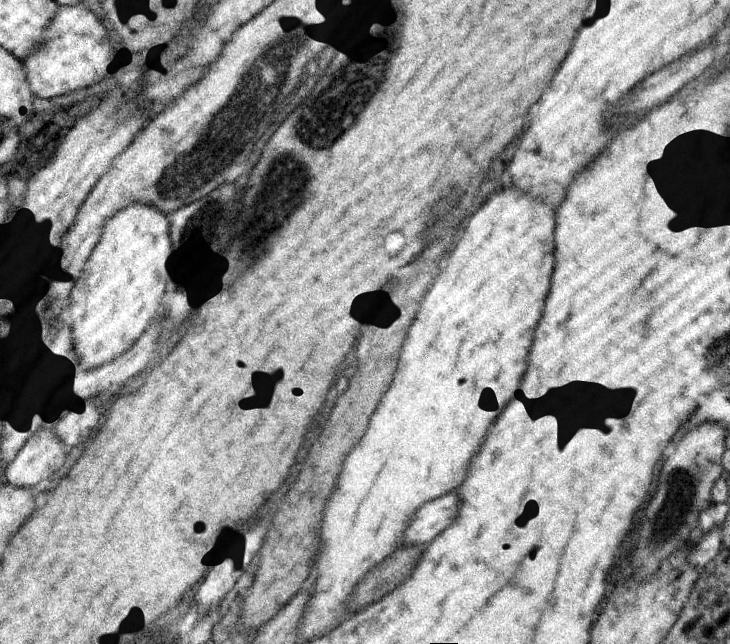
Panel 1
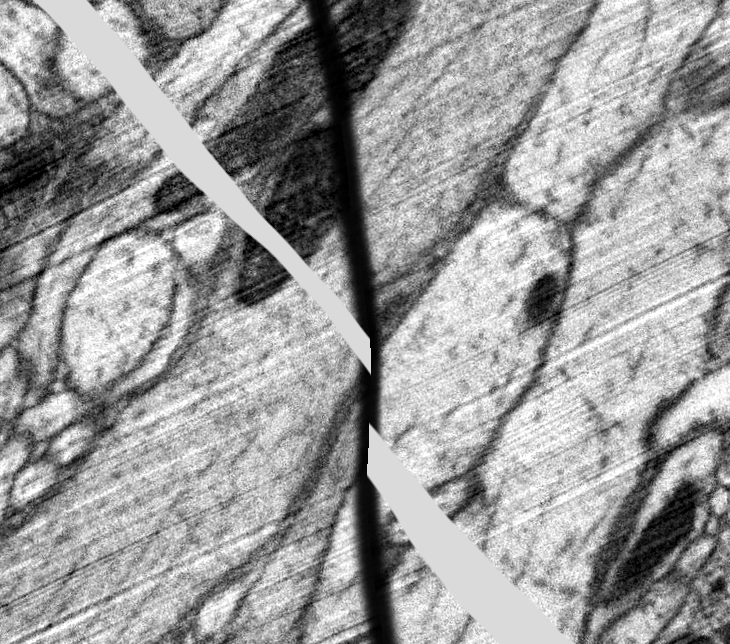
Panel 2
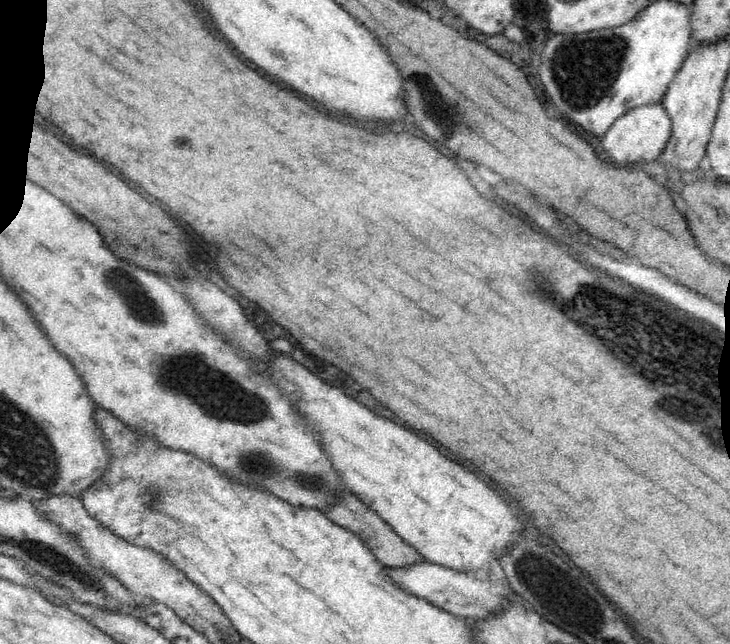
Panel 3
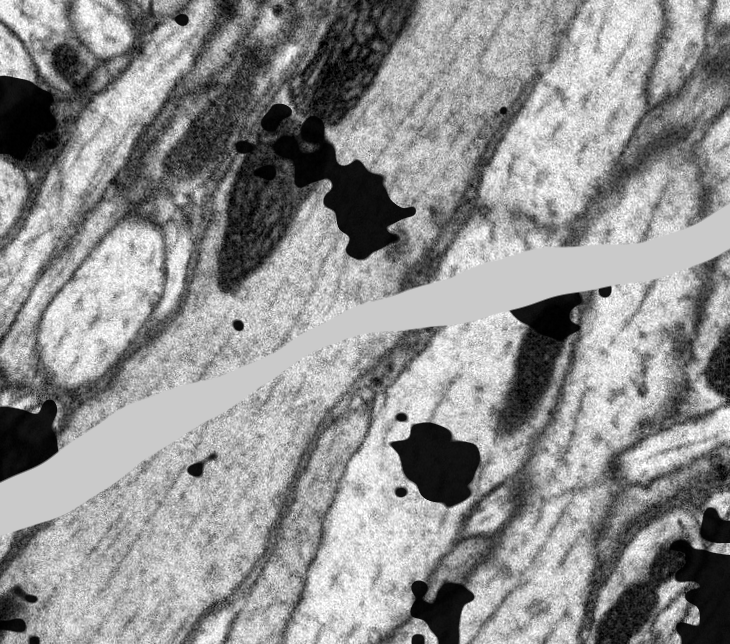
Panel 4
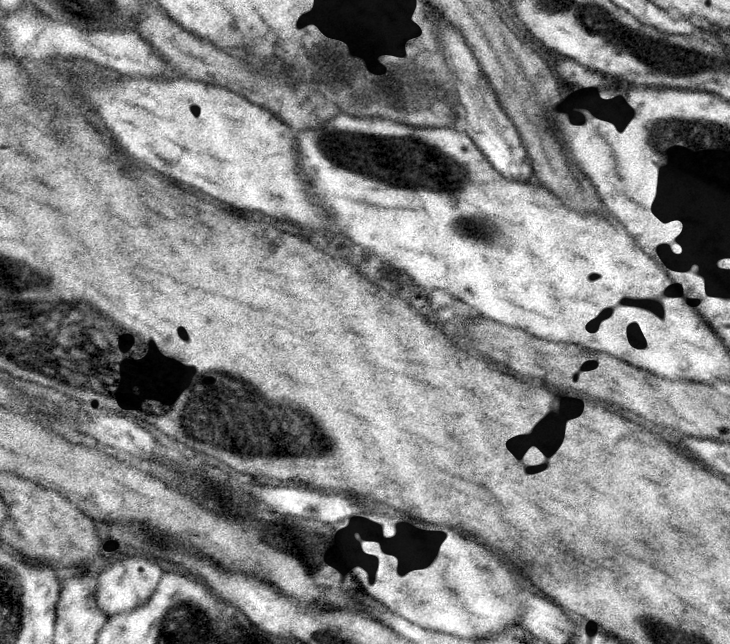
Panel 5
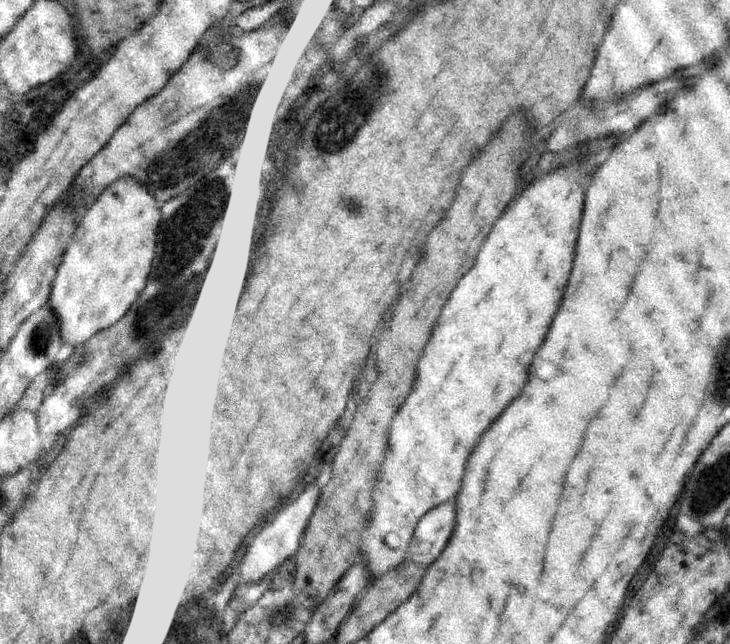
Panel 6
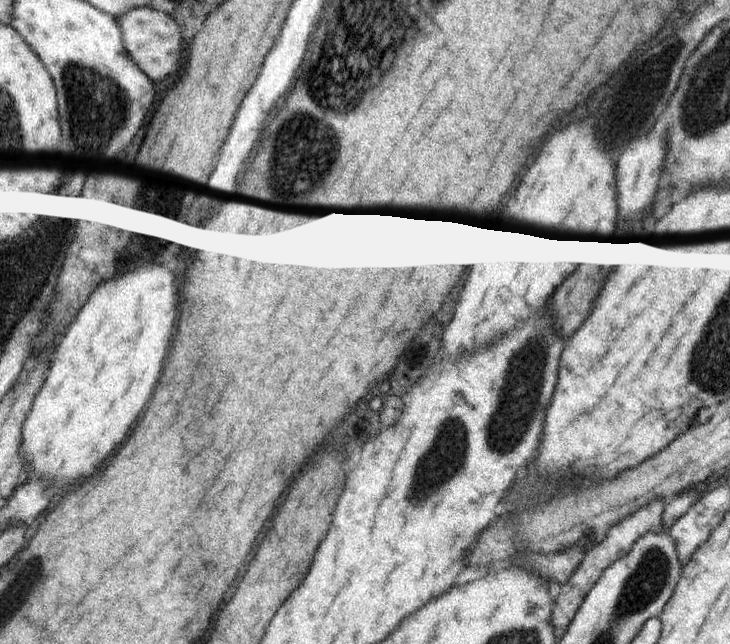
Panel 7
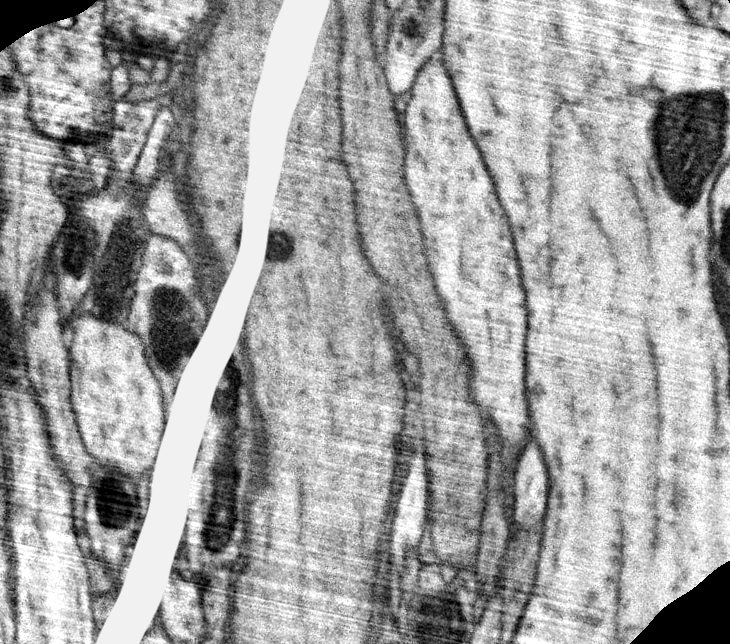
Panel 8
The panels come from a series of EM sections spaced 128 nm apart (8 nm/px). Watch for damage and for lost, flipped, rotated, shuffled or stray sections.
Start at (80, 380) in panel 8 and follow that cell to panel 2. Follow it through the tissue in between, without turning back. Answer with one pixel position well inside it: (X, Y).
(115, 312)

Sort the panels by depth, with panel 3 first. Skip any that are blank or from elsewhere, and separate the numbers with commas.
3, 7, 5, 4, 2, 1, 6, 8

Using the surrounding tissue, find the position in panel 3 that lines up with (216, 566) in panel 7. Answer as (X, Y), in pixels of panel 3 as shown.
(141, 163)

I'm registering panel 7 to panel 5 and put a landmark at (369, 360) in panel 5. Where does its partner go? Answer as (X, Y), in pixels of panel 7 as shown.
(327, 320)

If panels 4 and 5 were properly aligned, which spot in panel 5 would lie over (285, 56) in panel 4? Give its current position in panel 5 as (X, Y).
(125, 428)

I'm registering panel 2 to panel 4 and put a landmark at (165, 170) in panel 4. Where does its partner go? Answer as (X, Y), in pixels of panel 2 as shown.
(172, 196)

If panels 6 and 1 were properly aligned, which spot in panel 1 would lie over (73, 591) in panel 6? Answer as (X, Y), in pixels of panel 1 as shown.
(83, 594)

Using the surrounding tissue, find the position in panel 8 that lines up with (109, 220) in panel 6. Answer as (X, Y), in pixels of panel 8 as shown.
(99, 380)

